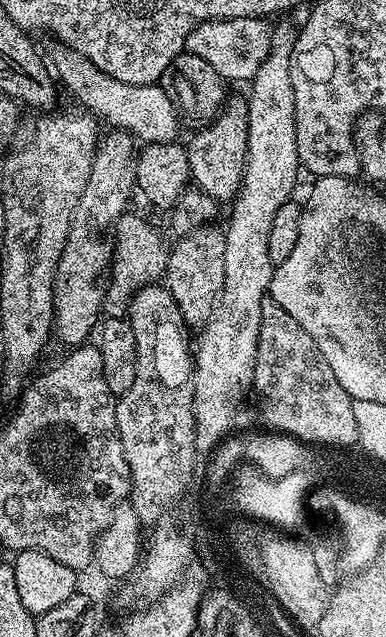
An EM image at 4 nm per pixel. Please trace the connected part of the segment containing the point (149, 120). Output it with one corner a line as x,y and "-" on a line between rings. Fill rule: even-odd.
56,45
52,51
50,67
58,80
77,99
79,106
95,115
97,120
108,122
112,129
130,131
141,144
171,143
177,138
176,130
182,124
178,118
176,106
164,92
163,86
147,83
146,85
126,85
98,69
92,61
72,47

